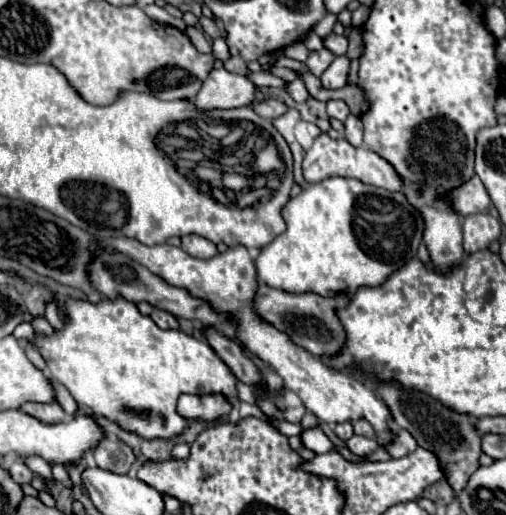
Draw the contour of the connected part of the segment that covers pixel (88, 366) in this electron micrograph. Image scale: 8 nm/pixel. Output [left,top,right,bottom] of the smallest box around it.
[35,297,237,439]

